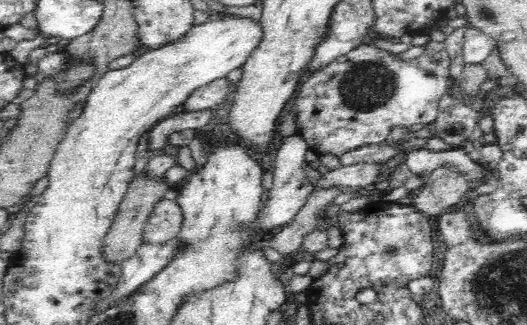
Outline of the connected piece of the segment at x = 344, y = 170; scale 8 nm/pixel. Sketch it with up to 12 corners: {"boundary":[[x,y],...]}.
{"boundary":[[380,163],[341,165],[309,181],[318,188],[371,187]]}

